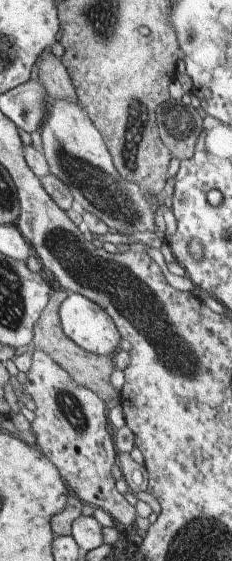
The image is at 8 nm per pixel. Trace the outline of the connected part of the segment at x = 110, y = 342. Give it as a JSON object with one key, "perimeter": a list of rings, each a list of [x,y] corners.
{"perimeter":[[[75,292],[69,293],[58,309],[58,316],[65,335],[83,350],[108,356],[114,356],[119,351],[117,344],[122,337],[113,318],[102,307],[85,296]]]}

